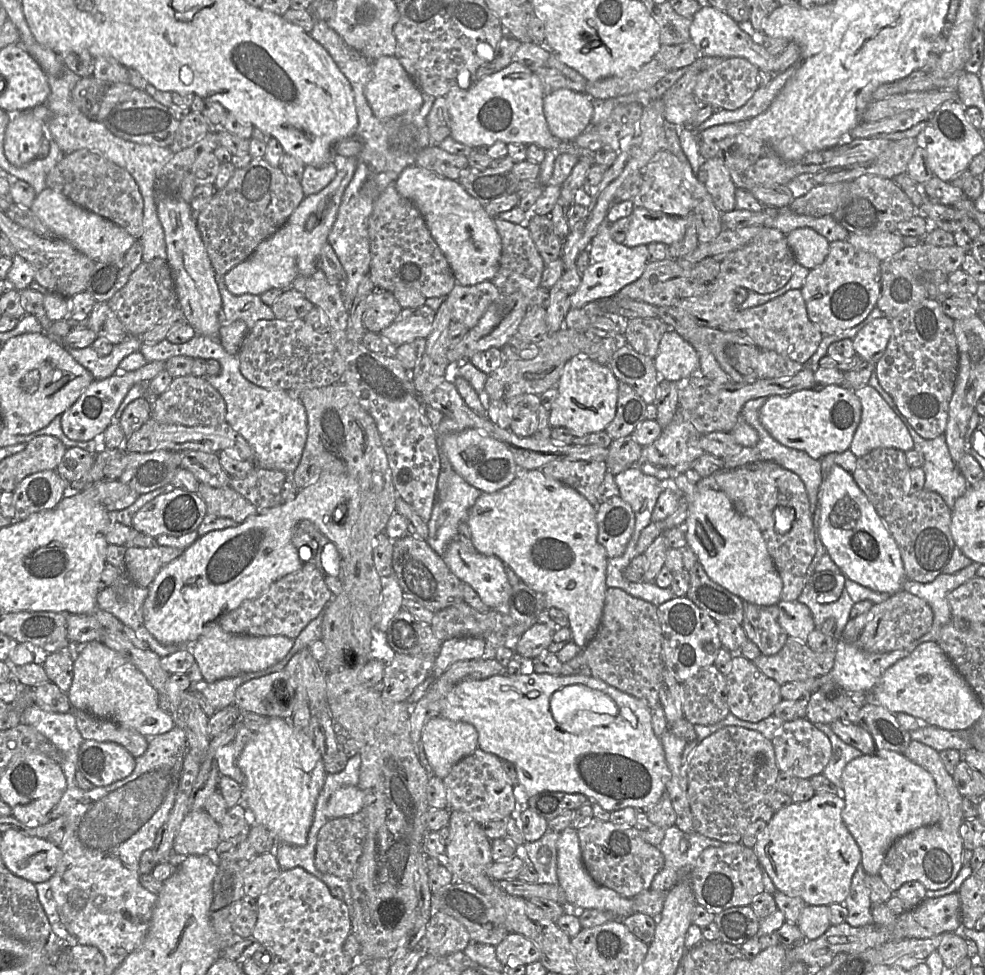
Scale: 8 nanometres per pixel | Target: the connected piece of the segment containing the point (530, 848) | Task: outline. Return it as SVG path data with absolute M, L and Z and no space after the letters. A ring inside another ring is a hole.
M546 832L539 840L524 843L527 855L538 875L539 884L558 884L557 841L560 832Z

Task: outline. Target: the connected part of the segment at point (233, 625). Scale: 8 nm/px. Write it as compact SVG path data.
M306 563L299 571L274 582L257 598L243 602L221 617L218 623L224 631L235 635L296 639L312 620L324 612L332 598L321 572L315 565Z

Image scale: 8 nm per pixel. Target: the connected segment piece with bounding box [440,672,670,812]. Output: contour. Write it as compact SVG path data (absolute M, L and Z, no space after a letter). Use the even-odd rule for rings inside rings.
M505 674L494 675L484 680L466 680L456 684L442 700L442 707L440 717L449 719L455 722L466 722L473 725L478 733L478 749L484 752L493 754L501 760L511 762L516 770L518 782L521 784L528 797L536 795L544 791L550 792L564 792L564 793L579 793L583 794L588 798L588 801L599 804L604 810L613 812L616 810L624 809L627 807L635 808L636 811L641 809L647 809L650 806L655 805L661 799L663 793L666 790L666 785L670 779L670 771L666 763L665 753L661 744L660 738L657 737L652 729L651 713L642 701L637 698L628 695L620 690L608 685L602 680L596 679L592 676L562 676L562 675L550 675L550 674L520 674L517 676L508 676ZM569 685L583 685L591 689L599 690L609 695L615 703L617 708L617 716L613 717L613 720L605 725L597 725L592 729L584 731L580 734L573 734L563 731L555 722L551 710L550 710L550 698L552 694Z

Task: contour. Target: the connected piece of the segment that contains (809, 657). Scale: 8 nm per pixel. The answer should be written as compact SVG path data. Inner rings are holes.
M788 636L783 648L778 653L775 655L761 654L752 662L766 676L775 680L779 685L784 685L830 673L834 665L837 645L838 642L834 643L834 639L832 639L832 647L828 651L815 652L807 645L807 642Z

